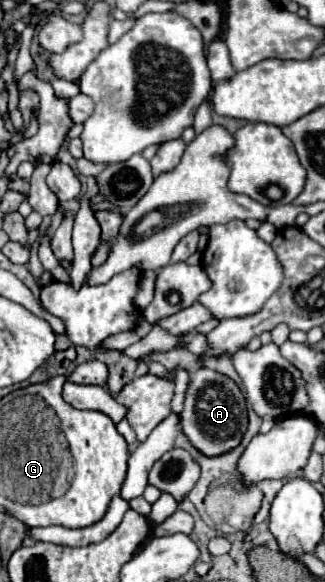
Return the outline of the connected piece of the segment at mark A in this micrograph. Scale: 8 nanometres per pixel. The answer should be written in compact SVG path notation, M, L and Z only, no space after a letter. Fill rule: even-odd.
M199 368L191 374L191 382L185 392L185 406L179 414L179 424L191 444L205 456L227 452L241 442L241 436L247 428L245 396L229 376L219 374L211 368Z

